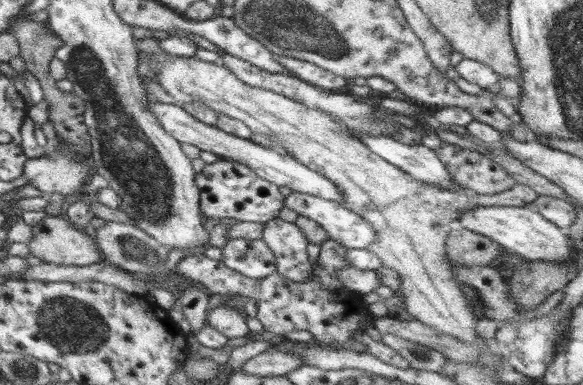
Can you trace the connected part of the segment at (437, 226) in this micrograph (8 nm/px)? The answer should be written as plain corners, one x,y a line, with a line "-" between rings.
139,50
137,58
139,63
147,62
151,66
159,86
177,105
201,103
216,115
243,122
253,135
262,135
276,143
301,165
336,185
343,192
342,205
371,224
376,240
366,250
381,258
382,267
399,274
401,293
398,294
405,298
405,310
413,314
413,319
441,334
453,336
461,344
481,352
491,351
492,342
485,341
475,331
481,318
480,302
453,277
453,265
446,252
446,239
452,230
449,226
459,220
461,212
479,206
531,206
537,198
533,188
515,183
497,194
473,193
471,189
466,189
465,193
443,190
413,179
374,154
361,140
354,138
341,121
335,122
329,114
272,90
249,86
218,61
205,62
196,56
180,57
161,51
145,55

